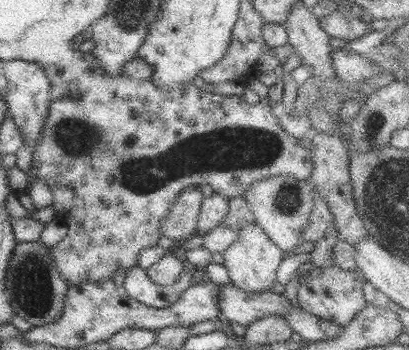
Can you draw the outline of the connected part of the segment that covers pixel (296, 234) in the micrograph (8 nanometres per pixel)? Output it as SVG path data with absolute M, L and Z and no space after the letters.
M281 174L255 182L247 190L244 198L255 217L254 222L265 231L265 234L283 253L289 253L304 242L302 230L314 207L313 191L313 185L309 181L298 180L289 174Z

